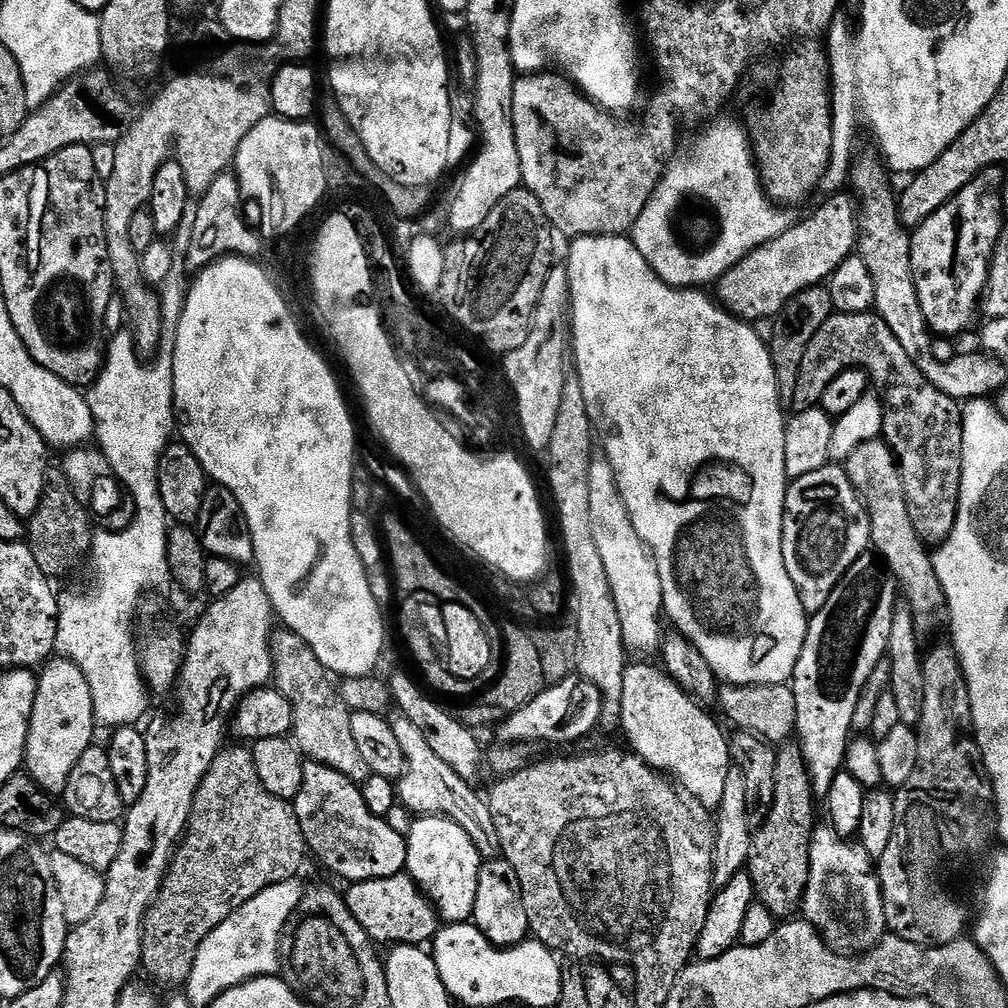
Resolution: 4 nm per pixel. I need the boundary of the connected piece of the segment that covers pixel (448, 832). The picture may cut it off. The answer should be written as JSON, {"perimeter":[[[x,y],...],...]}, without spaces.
{"perimeter":[[[421,815],[412,824],[412,829],[407,829],[406,839],[408,841],[408,867],[407,875],[411,876],[412,881],[423,890],[425,896],[432,901],[439,919],[445,925],[462,924],[472,920],[474,902],[478,894],[478,874],[482,857],[480,852],[470,842],[470,834],[462,830],[454,821],[446,816]]]}

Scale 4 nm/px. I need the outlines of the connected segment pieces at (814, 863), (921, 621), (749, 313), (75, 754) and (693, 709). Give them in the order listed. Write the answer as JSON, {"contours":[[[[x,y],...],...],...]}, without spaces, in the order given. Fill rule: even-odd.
{"contours":[[[[831,826],[817,827],[812,834],[810,878],[804,891],[802,916],[808,923],[815,926],[828,947],[842,956],[860,956],[863,952],[878,947],[888,932],[884,895],[874,858],[855,839],[840,836]]],[[[883,439],[871,440],[850,454],[846,467],[856,493],[868,507],[868,517],[872,523],[871,547],[887,562],[897,585],[902,589],[903,599],[916,617],[917,629],[924,630],[927,624],[939,618],[940,612],[942,616],[946,601],[936,567],[932,564],[933,553],[929,545],[918,538],[914,522],[910,522],[910,510],[904,497],[904,483],[900,477],[900,467],[896,465],[896,455]]],[[[844,194],[829,195],[832,197],[809,220],[804,220],[801,224],[793,223],[781,236],[761,244],[749,256],[736,261],[715,285],[715,288],[717,287],[715,295],[719,303],[741,320],[755,322],[778,317],[783,308],[800,291],[823,285],[832,273],[838,270],[842,261],[857,251],[858,204],[851,195],[848,195],[849,197],[840,195]]],[[[52,658],[43,665],[36,682],[36,697],[24,747],[27,775],[41,790],[49,794],[63,793],[70,770],[88,748],[93,747],[92,735],[98,731],[90,686],[72,660]]],[[[632,663],[625,667],[620,699],[620,728],[628,739],[627,747],[657,772],[675,781],[697,805],[705,804],[710,810],[716,810],[722,802],[727,772],[734,765],[728,749],[729,737],[726,732],[724,736],[723,730],[707,710],[707,707],[701,706],[689,693],[684,692],[663,667]]]]}

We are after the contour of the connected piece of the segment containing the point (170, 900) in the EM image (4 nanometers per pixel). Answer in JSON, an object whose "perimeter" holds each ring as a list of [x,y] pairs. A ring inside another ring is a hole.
{"perimeter":[[[247,747],[227,748],[217,752],[197,788],[187,831],[164,875],[160,893],[144,916],[140,962],[143,971],[148,971],[160,984],[184,986],[190,978],[199,947],[224,919],[267,887],[301,875],[306,845],[295,807],[287,800],[274,798],[274,794],[262,786],[262,778],[258,778],[258,770],[254,770],[254,758]]]}

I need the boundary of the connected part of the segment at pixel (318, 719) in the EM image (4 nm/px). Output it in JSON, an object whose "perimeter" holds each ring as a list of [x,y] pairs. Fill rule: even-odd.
{"perimeter":[[[280,630],[272,637],[272,667],[274,686],[288,699],[292,707],[294,743],[311,763],[321,764],[346,774],[354,783],[363,785],[370,773],[350,727],[352,711],[342,702],[337,685],[331,684],[328,669],[318,662],[314,650],[291,630]]]}

